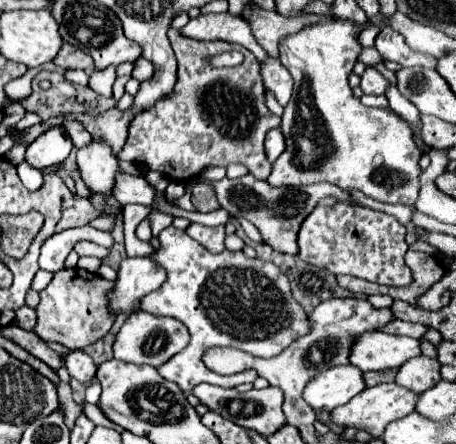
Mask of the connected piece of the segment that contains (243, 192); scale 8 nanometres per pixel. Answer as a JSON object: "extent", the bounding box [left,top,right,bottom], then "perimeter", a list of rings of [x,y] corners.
{"extent":[212,174,360,256],"perimeter":[[[246,174],[242,178],[222,178],[212,182],[212,188],[216,192],[216,198],[224,210],[230,212],[230,216],[246,218],[250,220],[260,232],[268,246],[272,246],[276,252],[298,256],[298,230],[306,216],[316,208],[318,200],[326,196],[334,196],[338,202],[350,202],[350,206],[360,206],[346,190],[334,186],[334,184],[312,184],[312,186],[298,186],[298,188],[272,188],[268,182],[256,180],[254,176]]]}

